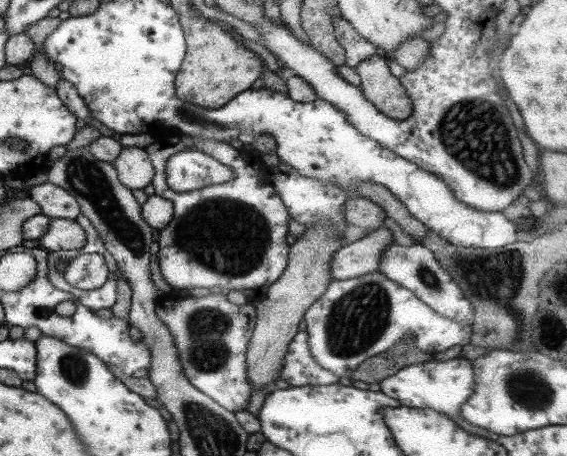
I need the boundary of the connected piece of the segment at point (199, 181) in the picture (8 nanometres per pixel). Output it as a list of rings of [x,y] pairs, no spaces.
[[[185,149],[165,165],[165,182],[171,191],[184,192],[233,180],[229,167],[197,149]]]

